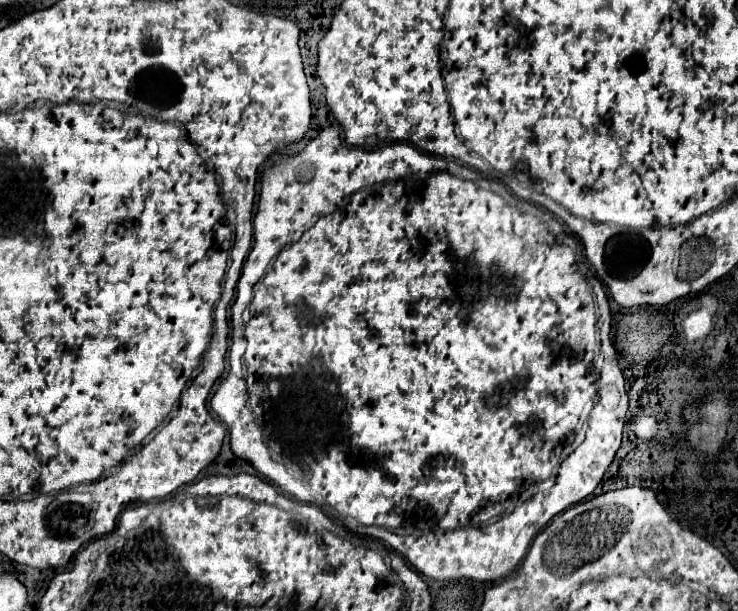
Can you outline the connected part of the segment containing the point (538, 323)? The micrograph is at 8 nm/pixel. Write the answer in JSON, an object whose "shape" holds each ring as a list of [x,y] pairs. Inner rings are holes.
{"shape":[[[334,126],[322,130],[322,132],[318,134],[318,138],[310,140],[308,146],[306,146],[300,154],[288,156],[288,158],[284,158],[280,164],[270,166],[270,168],[266,170],[264,178],[262,178],[258,210],[256,210],[256,216],[254,216],[254,244],[252,244],[252,250],[250,250],[250,254],[248,254],[248,258],[246,258],[246,262],[244,262],[244,266],[242,266],[242,276],[240,276],[238,286],[236,286],[236,300],[234,300],[234,304],[232,304],[232,344],[230,344],[230,352],[228,352],[230,368],[228,368],[226,378],[222,378],[222,382],[220,382],[220,386],[218,386],[218,392],[212,396],[212,402],[210,402],[210,404],[212,404],[212,410],[216,412],[216,416],[220,418],[220,422],[226,424],[226,428],[230,430],[230,446],[232,446],[232,452],[234,452],[238,458],[250,462],[264,478],[268,478],[272,484],[276,484],[284,494],[290,494],[292,498],[296,498],[296,500],[300,502],[317,506],[325,506],[327,504],[327,507],[320,509],[323,510],[325,514],[329,514],[330,512],[330,516],[327,517],[333,522],[348,527],[348,524],[351,526],[351,522],[348,523],[347,519],[357,521],[359,524],[356,528],[358,528],[362,534],[368,534],[368,536],[374,536],[374,538],[382,540],[383,544],[388,546],[387,550],[402,554],[404,558],[408,558],[408,562],[410,562],[420,574],[424,574],[424,576],[428,576],[428,578],[432,578],[432,580],[470,578],[470,580],[478,580],[478,582],[496,582],[496,580],[502,580],[502,578],[510,576],[510,574],[518,568],[518,564],[522,562],[522,558],[526,556],[526,552],[528,552],[532,540],[536,538],[536,534],[538,534],[556,514],[564,512],[564,510],[570,508],[572,504],[582,502],[582,500],[584,500],[588,494],[592,494],[594,488],[600,484],[604,472],[608,470],[610,462],[614,460],[616,450],[620,448],[622,428],[624,428],[626,410],[628,410],[628,398],[626,398],[626,390],[624,390],[624,376],[622,376],[622,370],[620,370],[620,366],[618,366],[616,350],[614,350],[612,340],[610,340],[610,322],[612,322],[612,316],[610,316],[608,298],[606,298],[606,294],[604,294],[602,282],[593,275],[585,276],[581,274],[581,272],[578,272],[574,250],[572,250],[570,246],[558,244],[556,234],[548,228],[546,220],[541,216],[548,215],[544,214],[548,213],[548,211],[534,204],[530,204],[530,202],[516,200],[510,193],[511,191],[509,188],[497,179],[489,178],[491,184],[488,184],[488,186],[490,186],[490,188],[488,188],[488,186],[486,186],[486,179],[487,178],[476,170],[460,165],[451,159],[446,160],[446,158],[440,158],[440,156],[432,156],[432,154],[426,154],[426,152],[420,152],[418,148],[414,148],[414,146],[410,146],[410,144],[390,144],[390,146],[384,146],[384,148],[378,148],[378,150],[360,150],[360,148],[346,146],[346,144],[340,140],[338,128],[334,128]],[[608,388],[614,388],[614,390],[618,392],[618,402],[600,402],[599,390],[600,392],[608,392]],[[248,392],[250,392],[250,408],[252,408],[252,412],[254,412],[254,416],[256,416],[256,422],[262,426],[262,430],[264,430],[264,434],[268,436],[268,440],[274,440],[274,442],[282,448],[282,456],[290,458],[289,461],[283,461],[282,464],[282,462],[276,460],[276,456],[272,456],[272,453],[268,452],[268,448],[264,446],[264,442],[262,442],[262,432],[260,432],[260,428],[256,426],[251,410],[248,409]],[[582,424],[587,426],[586,436],[582,443],[573,445],[576,433],[583,427]],[[302,466],[306,466],[308,474],[301,469]],[[408,522],[412,522],[414,528],[422,528],[422,530],[430,531],[422,534],[422,536],[414,536],[414,534],[410,534],[410,536],[400,536],[400,534],[394,534],[394,532],[390,532],[390,530],[384,530],[384,528],[396,530],[396,528],[406,526]]]}

